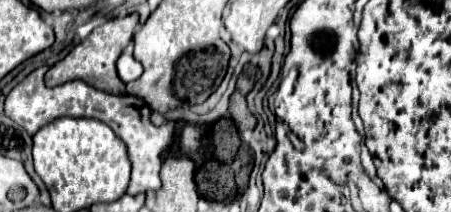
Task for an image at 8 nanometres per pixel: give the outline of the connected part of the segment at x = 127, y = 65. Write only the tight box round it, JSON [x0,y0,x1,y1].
[117,44,143,84]

